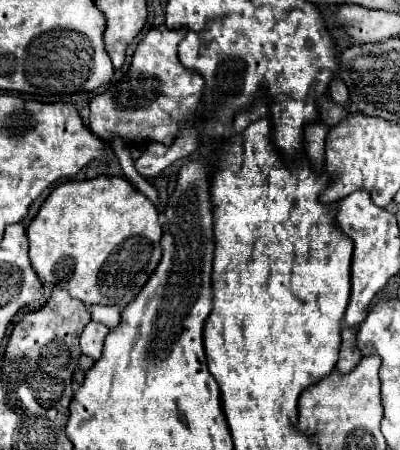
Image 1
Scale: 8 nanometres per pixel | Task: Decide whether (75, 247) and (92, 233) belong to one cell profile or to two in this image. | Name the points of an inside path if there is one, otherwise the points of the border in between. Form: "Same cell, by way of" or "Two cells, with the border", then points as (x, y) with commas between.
Same cell, by way of (85, 240)

